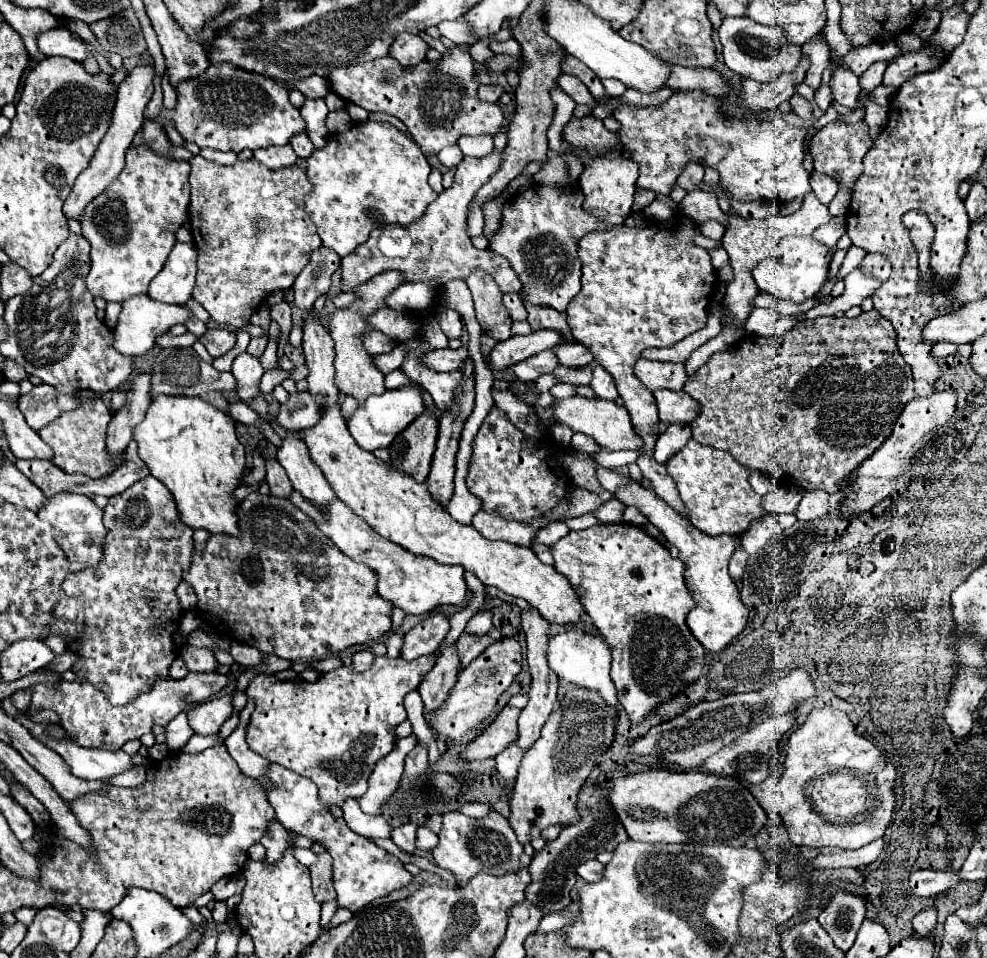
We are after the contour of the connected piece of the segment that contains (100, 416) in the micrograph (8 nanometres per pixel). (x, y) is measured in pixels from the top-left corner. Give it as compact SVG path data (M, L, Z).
M78 390L76 398L80 402L80 406L68 414L62 414L60 418L52 420L48 426L44 426L44 430L38 432L38 436L54 450L52 462L62 468L68 474L84 474L90 478L102 478L112 474L112 470L116 470L118 466L124 464L124 454L120 456L112 456L108 454L106 448L106 428L110 422L110 412L106 408L106 404L102 402L102 396L94 392L94 398L84 396L84 392L88 390Z

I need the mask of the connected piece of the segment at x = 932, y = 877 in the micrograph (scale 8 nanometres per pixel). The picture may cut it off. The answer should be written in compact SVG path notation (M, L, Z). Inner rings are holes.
M916 870L910 874L910 888L914 896L938 896L960 882L958 874L952 872L934 872L934 870Z

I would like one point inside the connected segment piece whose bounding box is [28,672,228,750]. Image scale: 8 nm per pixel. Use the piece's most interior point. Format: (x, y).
(89, 719)

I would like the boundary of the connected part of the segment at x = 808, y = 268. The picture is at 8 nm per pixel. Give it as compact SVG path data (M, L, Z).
M812 236L804 238L784 238L780 240L778 248L772 250L756 268L754 268L754 280L762 292L768 292L776 298L790 300L790 302L804 302L808 298L814 298L818 290L826 284L828 276L828 248L820 242L816 242Z

